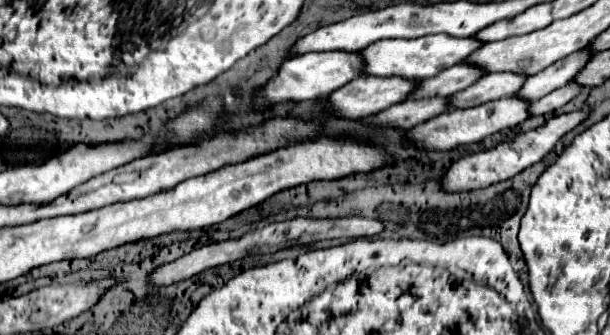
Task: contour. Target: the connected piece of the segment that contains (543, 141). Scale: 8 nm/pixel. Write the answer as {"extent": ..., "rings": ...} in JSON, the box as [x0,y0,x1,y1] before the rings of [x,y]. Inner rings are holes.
{"extent":[441,109,589,191],"rings":[[[581,109],[581,111],[571,111],[571,113],[565,113],[565,115],[557,115],[557,117],[551,117],[545,125],[533,129],[533,131],[527,131],[527,133],[519,133],[513,141],[505,141],[505,143],[499,143],[497,147],[489,149],[489,151],[479,151],[479,153],[473,153],[473,155],[467,155],[467,157],[461,157],[457,163],[451,165],[451,169],[445,173],[441,185],[445,191],[465,191],[465,189],[483,189],[483,187],[489,187],[493,183],[499,183],[499,181],[505,181],[513,175],[517,175],[519,171],[527,169],[529,165],[541,161],[551,149],[553,145],[571,129],[575,129],[579,123],[583,123],[585,119],[589,117],[589,111]]]}

